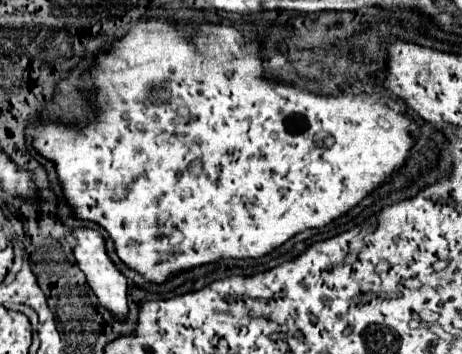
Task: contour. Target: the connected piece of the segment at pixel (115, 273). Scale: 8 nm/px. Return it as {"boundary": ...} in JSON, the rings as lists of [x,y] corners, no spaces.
{"boundary":[[[76,228],[74,230],[74,236],[78,240],[76,248],[74,248],[74,256],[76,256],[76,262],[80,266],[80,270],[86,274],[86,280],[88,280],[88,286],[92,288],[92,292],[96,294],[98,302],[118,320],[118,322],[124,322],[128,318],[128,300],[126,300],[126,278],[122,276],[122,272],[114,266],[114,262],[108,258],[106,254],[106,248],[104,248],[104,238],[100,236],[98,230],[92,230],[92,228]]]}

